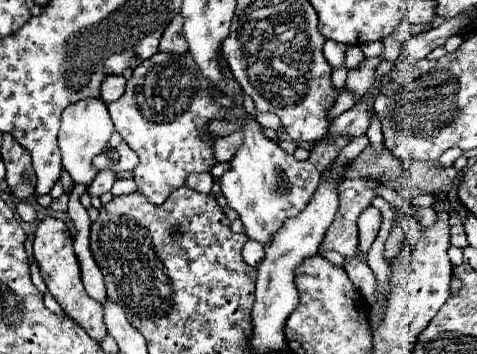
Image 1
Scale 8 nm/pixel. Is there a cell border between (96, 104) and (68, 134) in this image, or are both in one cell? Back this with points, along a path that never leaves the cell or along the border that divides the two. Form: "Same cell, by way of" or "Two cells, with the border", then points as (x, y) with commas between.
Same cell, by way of (84, 121)

